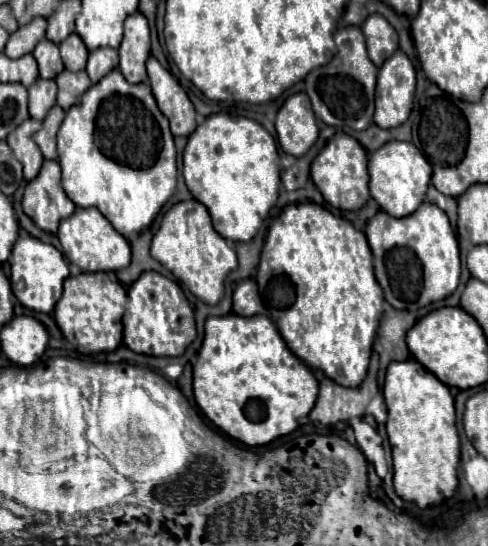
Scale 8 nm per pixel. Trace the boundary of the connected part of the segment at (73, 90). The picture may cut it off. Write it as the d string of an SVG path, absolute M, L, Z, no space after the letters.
M62 71L56 77L56 85L58 85L58 105L68 111L72 105L76 105L76 101L80 101L82 93L92 85L90 77L86 71Z

